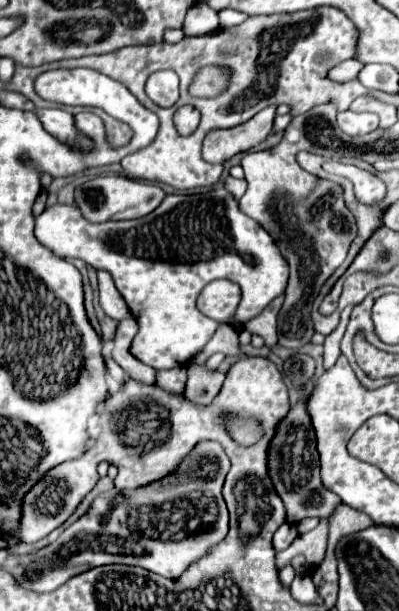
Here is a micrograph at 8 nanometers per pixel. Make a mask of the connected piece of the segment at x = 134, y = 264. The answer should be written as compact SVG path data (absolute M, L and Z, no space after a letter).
M226 189L208 191L204 195L166 195L166 199L150 215L134 221L108 221L90 223L86 221L76 205L50 205L34 219L36 239L52 253L64 259L82 259L96 269L112 273L114 283L126 299L132 315L138 321L138 335L132 341L132 353L154 369L172 369L186 365L214 333L214 323L196 309L196 297L214 279L230 279L240 285L242 301L236 311L236 321L244 325L268 307L272 299L284 293L288 283L288 263L280 255L272 237L260 223L244 215L238 203Z

